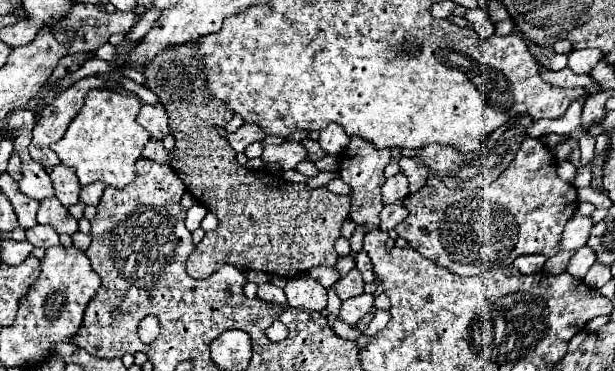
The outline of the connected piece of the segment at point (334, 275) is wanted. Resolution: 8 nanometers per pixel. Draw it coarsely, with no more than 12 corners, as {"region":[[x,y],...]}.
{"region":[[335,266],[315,268],[307,276],[315,278],[323,288],[341,278]]}

